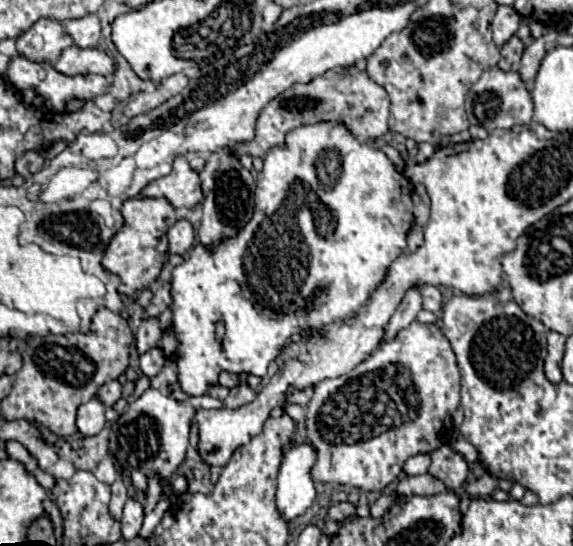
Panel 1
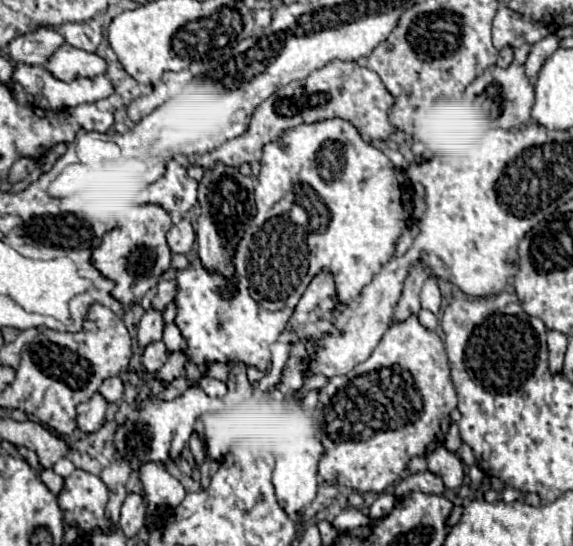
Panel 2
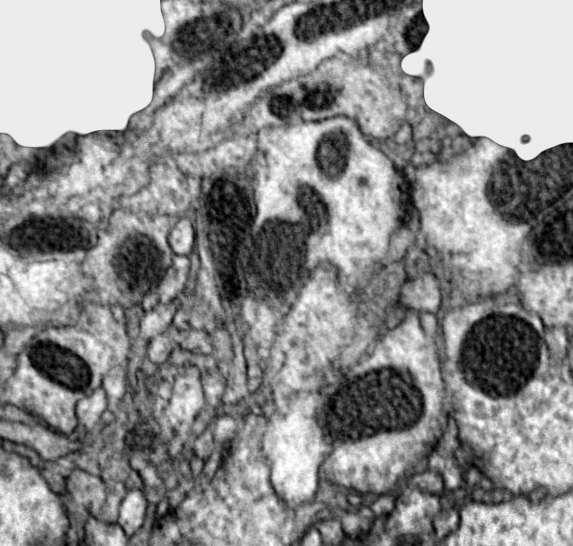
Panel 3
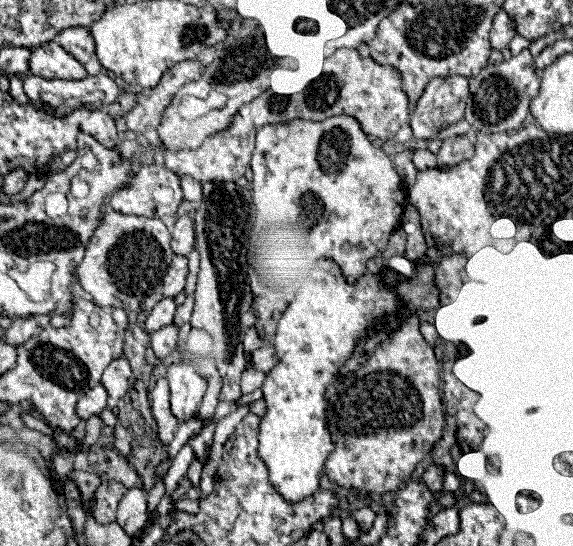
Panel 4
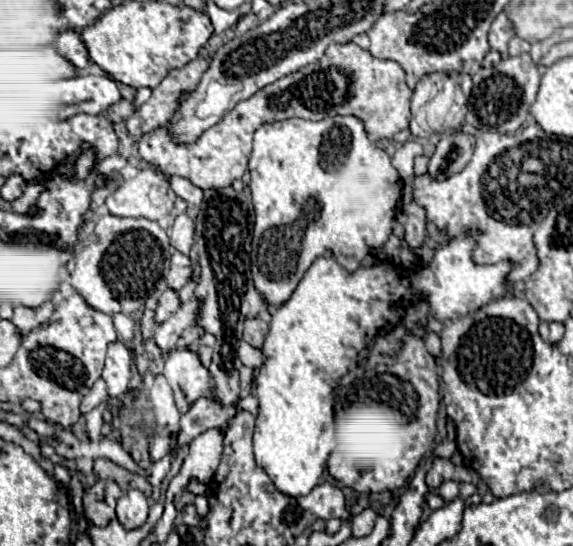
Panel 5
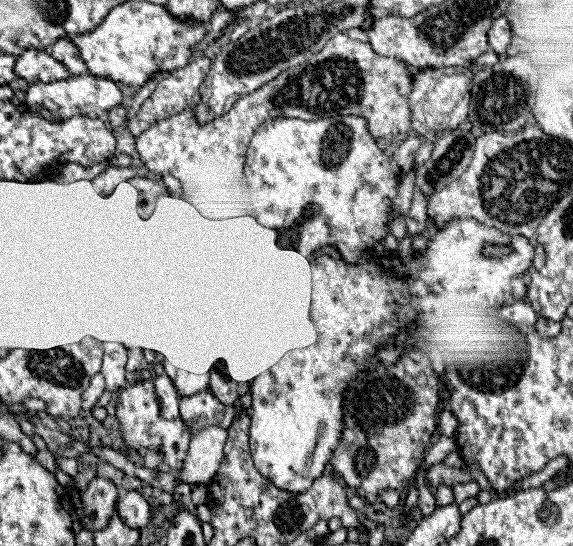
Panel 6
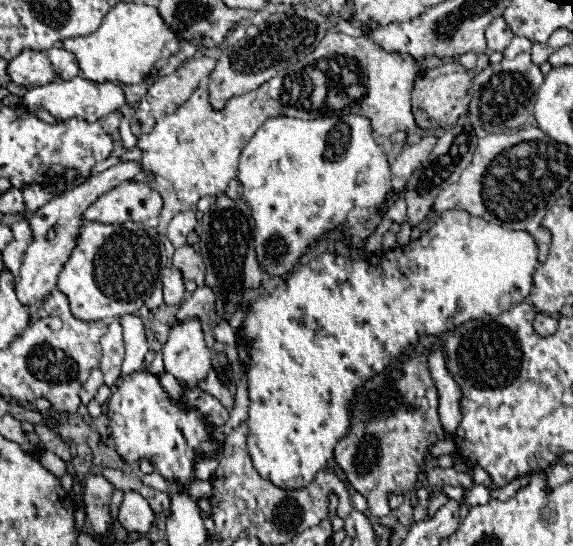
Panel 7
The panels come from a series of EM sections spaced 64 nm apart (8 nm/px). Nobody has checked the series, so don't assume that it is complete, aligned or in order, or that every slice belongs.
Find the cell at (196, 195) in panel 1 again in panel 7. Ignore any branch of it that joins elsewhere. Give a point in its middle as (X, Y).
(134, 201)

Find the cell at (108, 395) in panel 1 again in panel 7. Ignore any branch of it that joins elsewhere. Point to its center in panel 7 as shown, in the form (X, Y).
(114, 353)

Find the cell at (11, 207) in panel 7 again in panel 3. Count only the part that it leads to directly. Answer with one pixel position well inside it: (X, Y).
(18, 174)

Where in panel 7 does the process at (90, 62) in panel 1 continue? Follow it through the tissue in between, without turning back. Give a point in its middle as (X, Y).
(30, 68)

